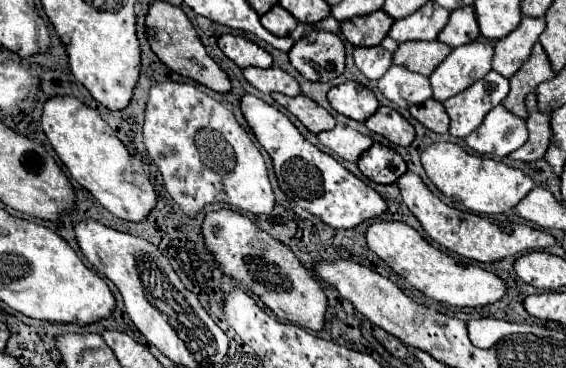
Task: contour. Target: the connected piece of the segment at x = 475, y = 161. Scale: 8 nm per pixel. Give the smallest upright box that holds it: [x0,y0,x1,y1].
[422,142,534,214]

